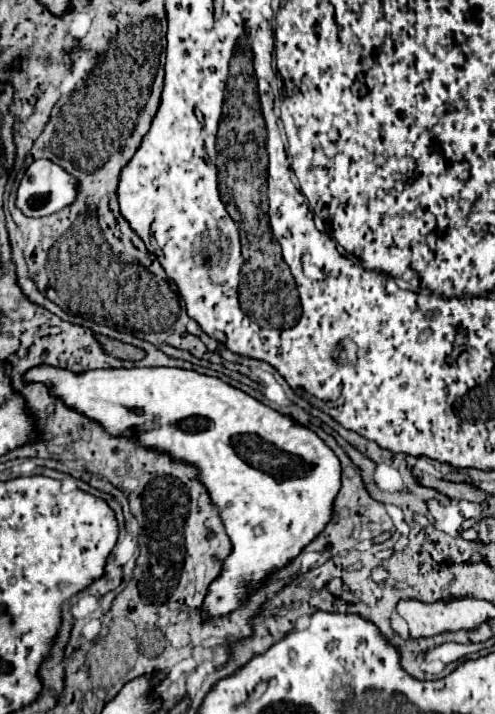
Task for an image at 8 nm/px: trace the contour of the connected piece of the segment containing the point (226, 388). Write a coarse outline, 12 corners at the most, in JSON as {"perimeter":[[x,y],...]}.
{"perimeter":[[35,365],[27,383],[193,465],[233,553],[203,617],[325,529],[313,431],[187,369]]}

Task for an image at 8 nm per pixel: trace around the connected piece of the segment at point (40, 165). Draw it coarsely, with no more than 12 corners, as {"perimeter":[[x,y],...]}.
{"perimeter":[[37,159],[17,187],[15,205],[45,217],[75,201],[77,181]]}

